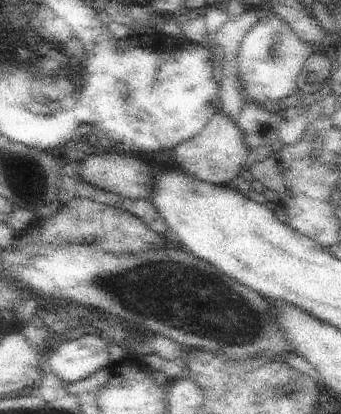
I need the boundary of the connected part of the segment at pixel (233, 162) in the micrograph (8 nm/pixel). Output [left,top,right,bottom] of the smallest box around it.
[175,111,249,186]

